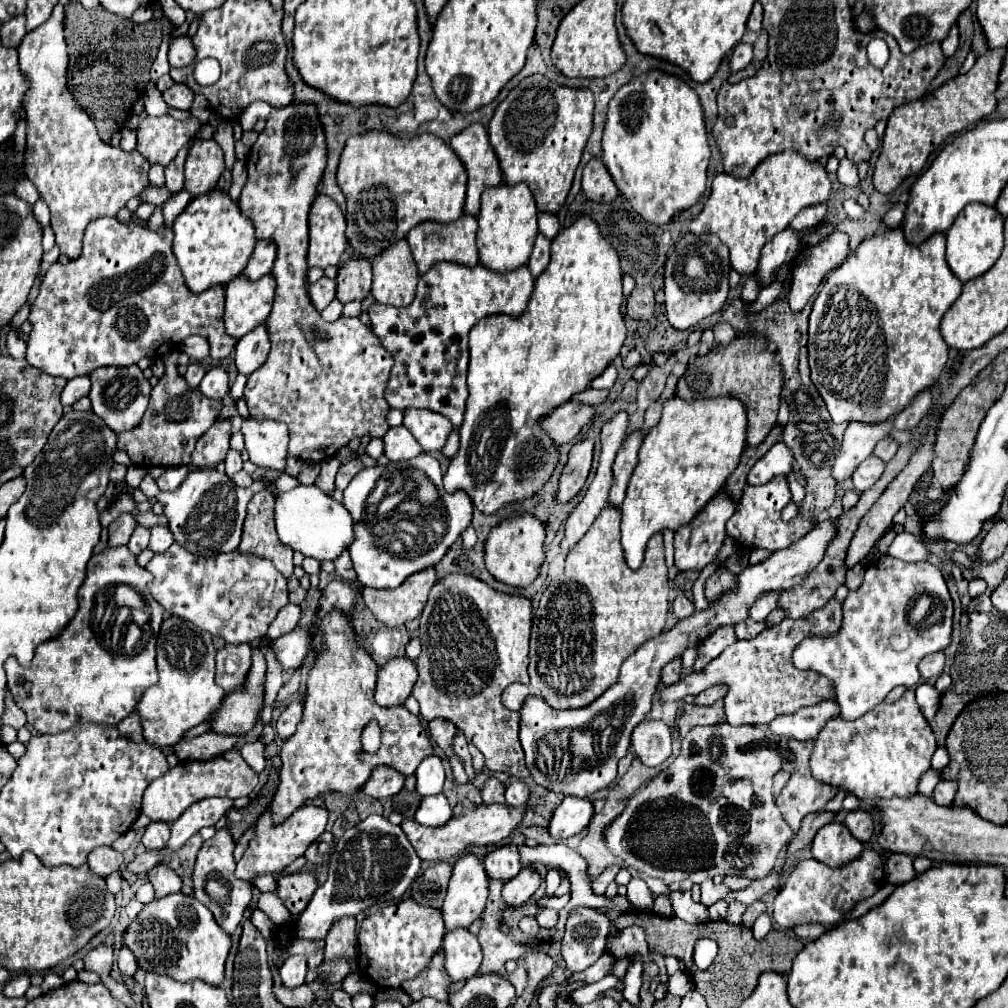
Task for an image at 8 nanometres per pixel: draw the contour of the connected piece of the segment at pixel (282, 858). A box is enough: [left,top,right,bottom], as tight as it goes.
[236,805,328,883]

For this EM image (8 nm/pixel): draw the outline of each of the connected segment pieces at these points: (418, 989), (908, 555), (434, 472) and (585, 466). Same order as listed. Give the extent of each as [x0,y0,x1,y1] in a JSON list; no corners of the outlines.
[[400,947,452,1001],[886,531,930,561],[344,453,474,589],[558,439,594,503]]

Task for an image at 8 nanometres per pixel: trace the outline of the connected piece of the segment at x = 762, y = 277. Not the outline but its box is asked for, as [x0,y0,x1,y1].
[754,229,800,287]

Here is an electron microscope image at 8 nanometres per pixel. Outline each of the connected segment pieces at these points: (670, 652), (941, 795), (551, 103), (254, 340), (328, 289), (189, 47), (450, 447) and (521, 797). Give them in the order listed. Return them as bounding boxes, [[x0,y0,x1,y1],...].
[[520,517,838,799],[932,779,958,807],[488,75,594,213],[236,325,270,375],[308,279,336,311],[168,35,194,67],[441,429,459,458],[506,781,530,807]]

